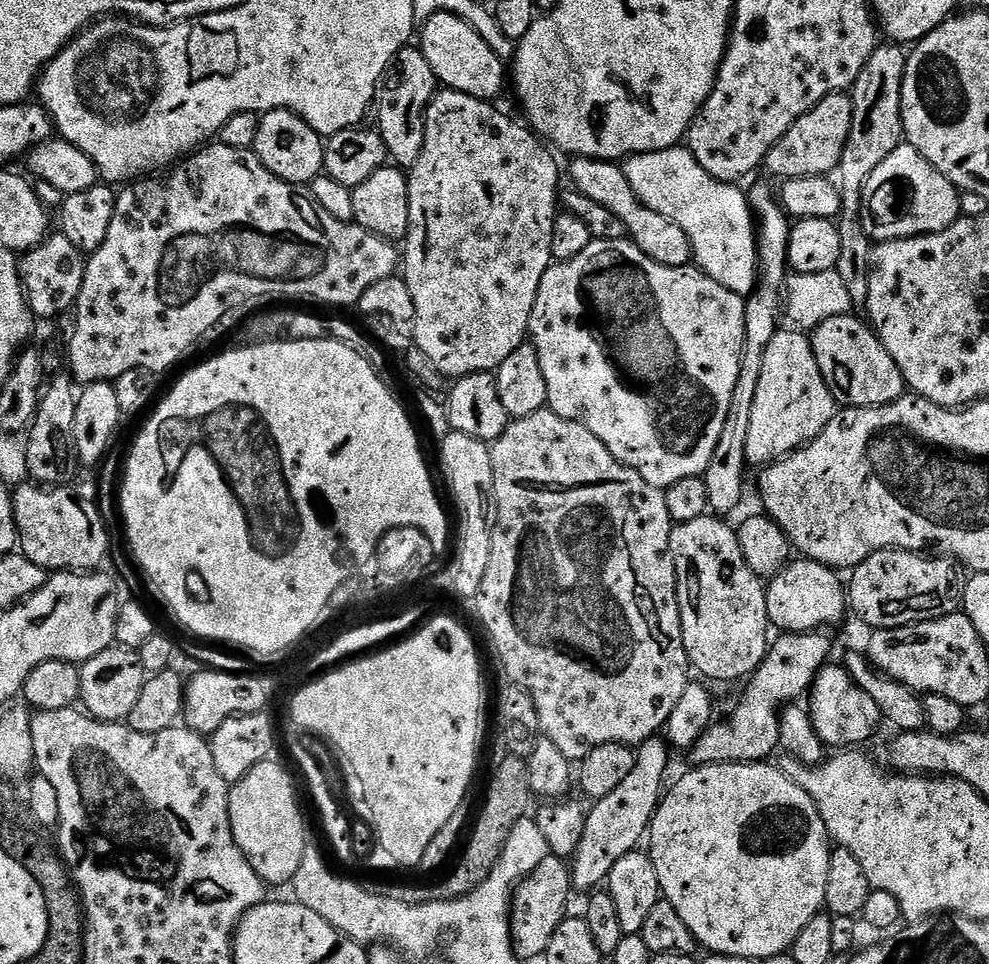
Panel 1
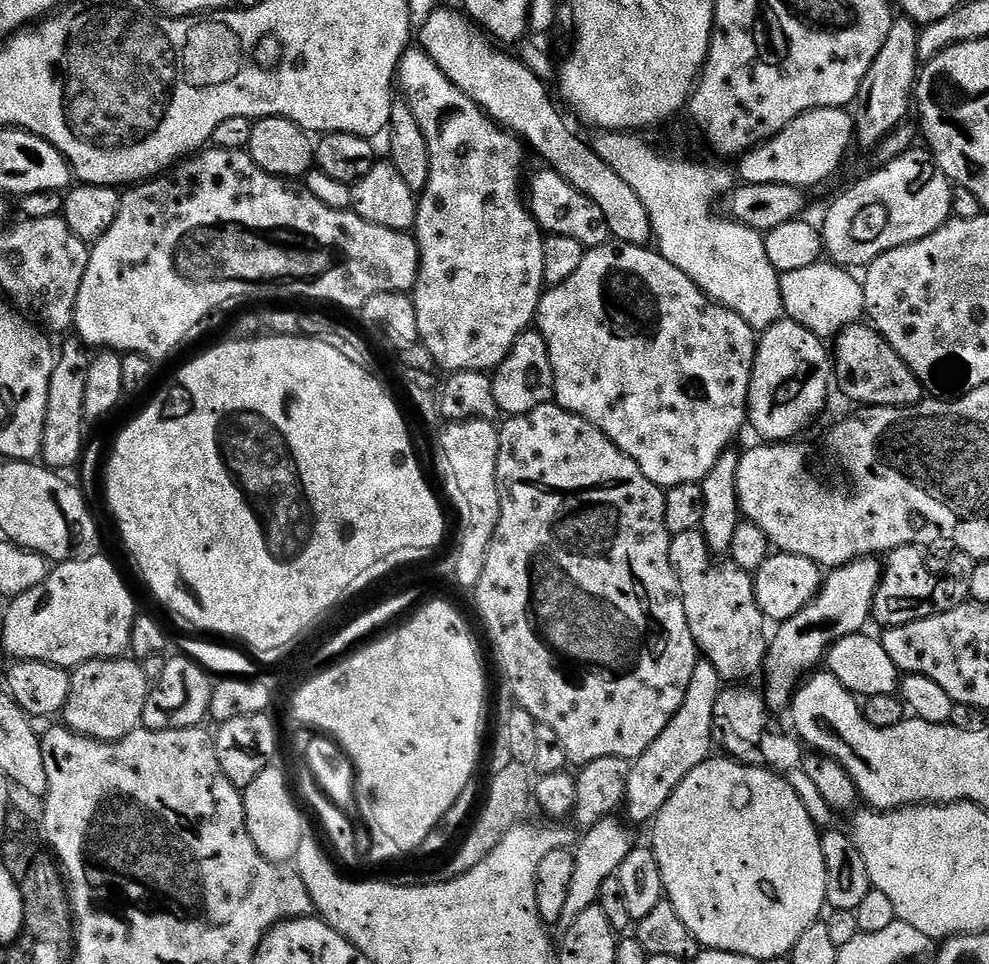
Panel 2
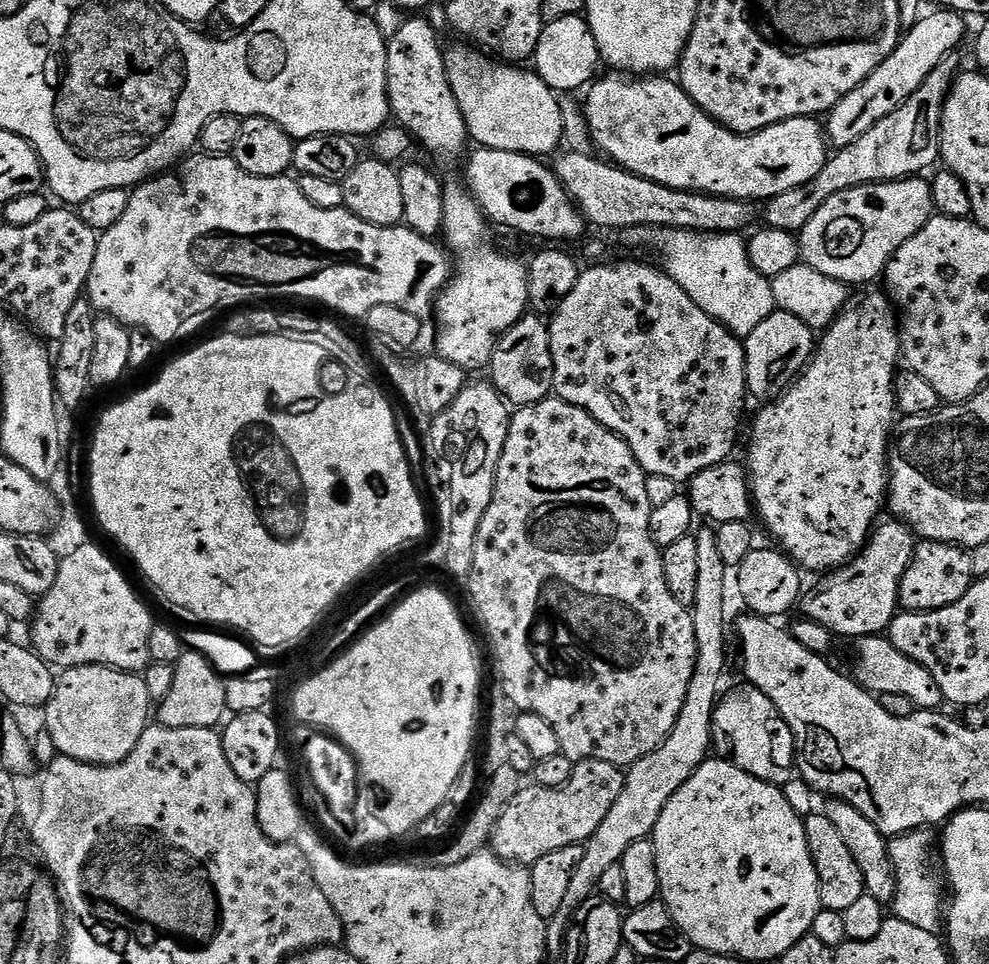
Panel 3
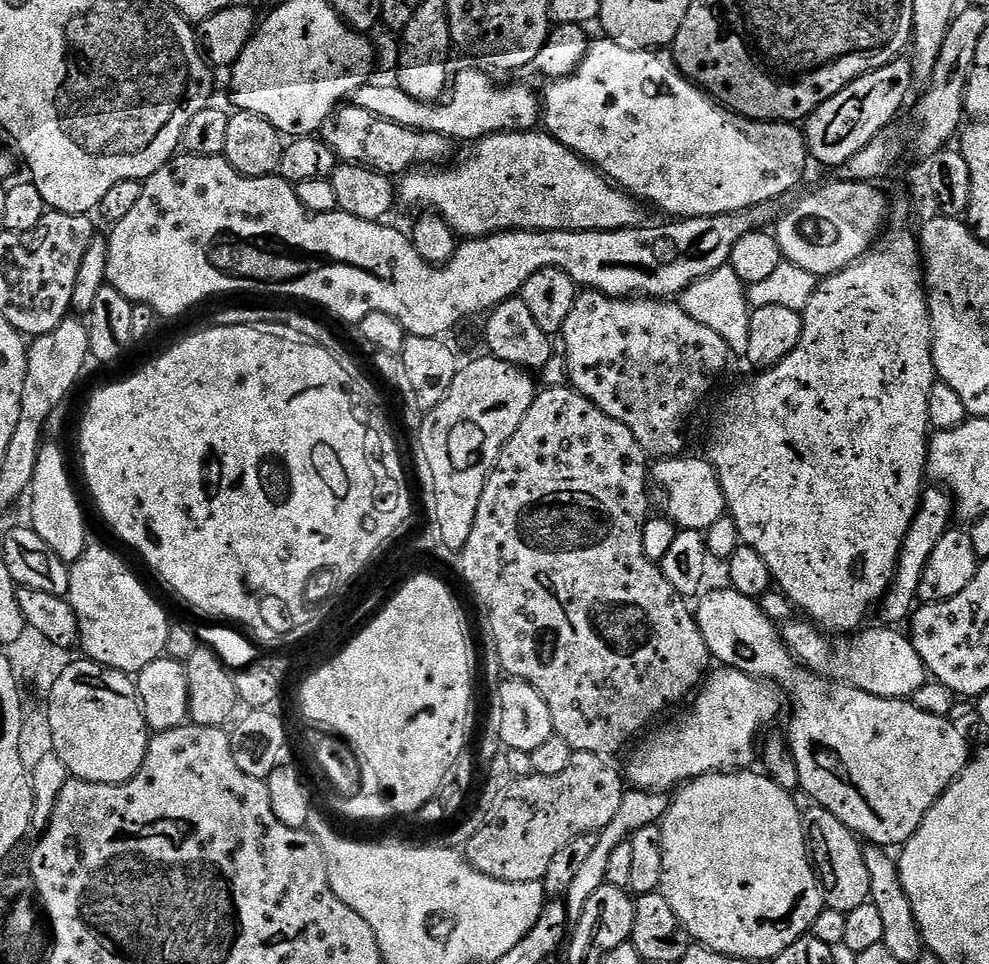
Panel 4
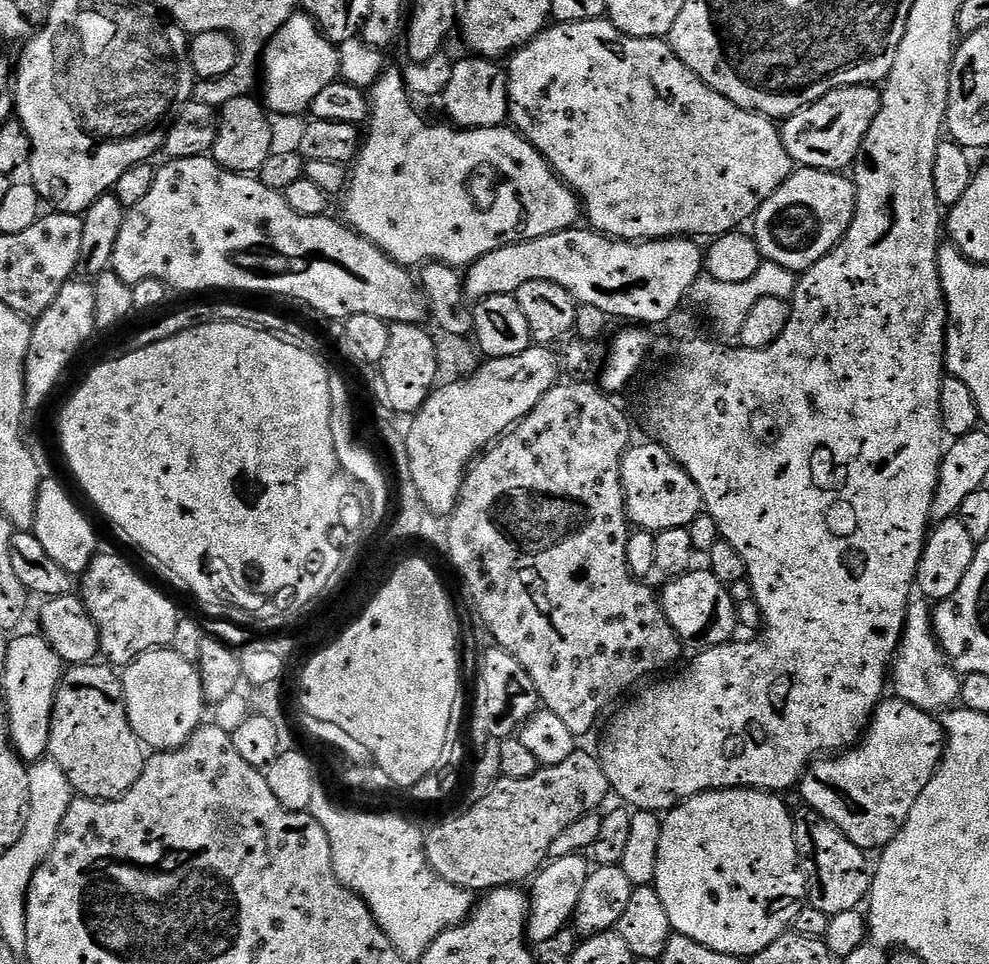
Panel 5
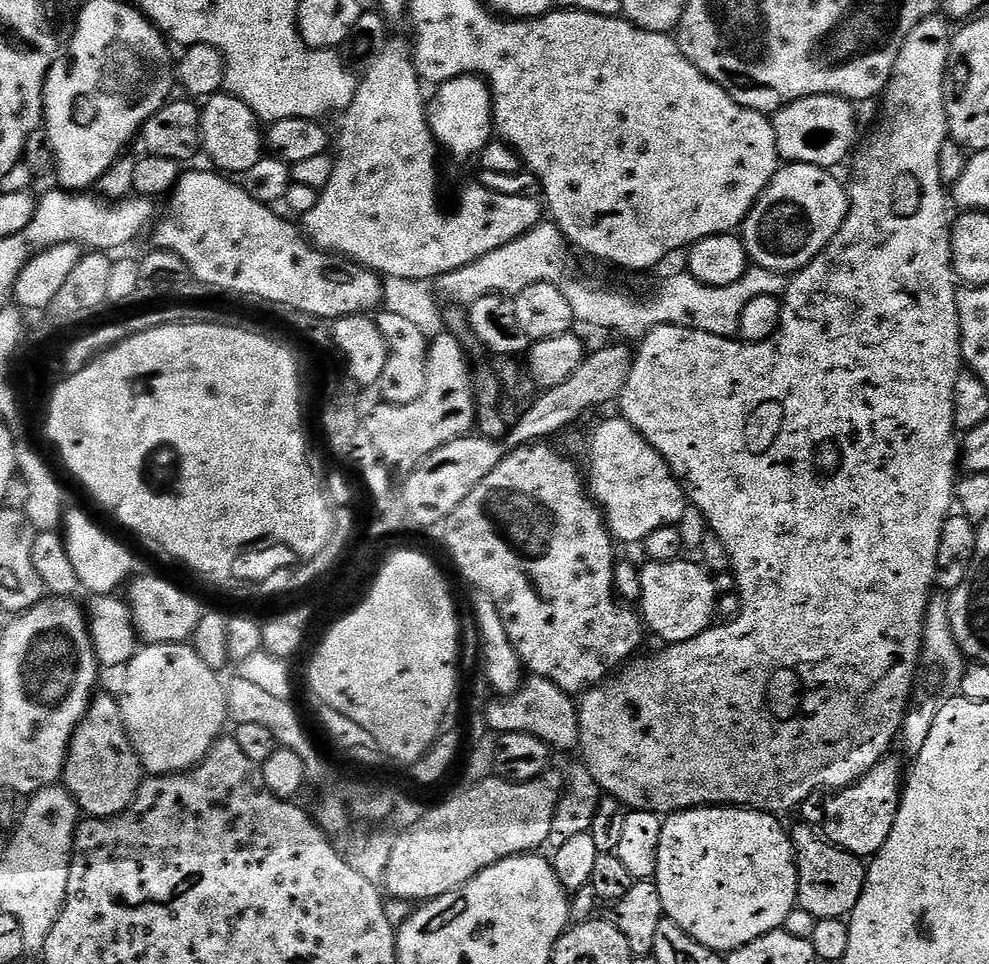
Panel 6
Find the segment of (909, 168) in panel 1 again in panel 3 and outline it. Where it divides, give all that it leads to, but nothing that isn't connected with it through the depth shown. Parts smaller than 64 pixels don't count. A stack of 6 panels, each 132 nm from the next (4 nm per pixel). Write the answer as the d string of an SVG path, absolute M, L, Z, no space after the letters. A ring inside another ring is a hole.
M924 178L858 185L834 194L798 234L803 263L846 285L879 281L897 252L932 219L932 185Z

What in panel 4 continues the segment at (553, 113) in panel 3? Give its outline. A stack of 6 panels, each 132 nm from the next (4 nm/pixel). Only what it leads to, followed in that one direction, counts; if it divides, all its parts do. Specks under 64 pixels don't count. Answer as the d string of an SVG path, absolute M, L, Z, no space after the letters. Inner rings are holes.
M464 68L457 76L455 73L450 84L450 95L447 97L448 104L410 98L410 94L401 90L396 82L372 83L366 82L352 93L351 103L370 110L370 114L378 118L386 118L386 122L394 122L398 126L413 128L419 132L451 136L456 142L475 142L484 136L493 136L495 132L531 132L542 116L542 100L537 93L535 96L524 84L508 84L503 88L476 68Z

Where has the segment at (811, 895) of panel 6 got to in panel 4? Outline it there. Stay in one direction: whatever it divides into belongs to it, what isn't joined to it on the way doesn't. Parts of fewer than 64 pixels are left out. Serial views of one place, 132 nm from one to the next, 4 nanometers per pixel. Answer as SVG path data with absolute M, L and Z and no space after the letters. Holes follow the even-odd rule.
M819 806L803 809L804 838L810 859L822 885L825 905L834 911L847 913L858 906L869 903L870 874L866 871L864 848L855 832L851 832L830 810Z

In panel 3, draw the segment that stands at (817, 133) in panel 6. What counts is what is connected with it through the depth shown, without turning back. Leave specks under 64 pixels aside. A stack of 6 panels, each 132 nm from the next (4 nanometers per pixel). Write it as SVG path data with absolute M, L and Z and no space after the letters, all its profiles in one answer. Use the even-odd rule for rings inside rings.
M951 10L935 11L929 16L928 13L921 15L917 25L901 35L899 44L886 58L886 62L879 64L857 88L842 98L842 102L838 102L838 106L827 113L826 139L833 149L850 146L850 142L862 138L862 134L866 134L874 122L898 110L898 106L902 106L902 102L906 102L906 98L910 98L910 94L914 94L914 90L926 82L930 70L949 59L953 55L952 51L963 42L968 32L964 25L965 17Z

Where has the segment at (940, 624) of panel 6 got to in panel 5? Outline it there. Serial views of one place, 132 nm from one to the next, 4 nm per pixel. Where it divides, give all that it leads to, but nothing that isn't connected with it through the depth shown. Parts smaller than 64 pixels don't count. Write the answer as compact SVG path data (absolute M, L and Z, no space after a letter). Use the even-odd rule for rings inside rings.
M923 598L909 600L904 637L900 640L900 651L894 661L894 688L896 684L895 695L907 704L921 708L923 712L940 714L959 701L962 677L948 661L948 656L938 642L936 627L932 623L933 613L929 601Z

